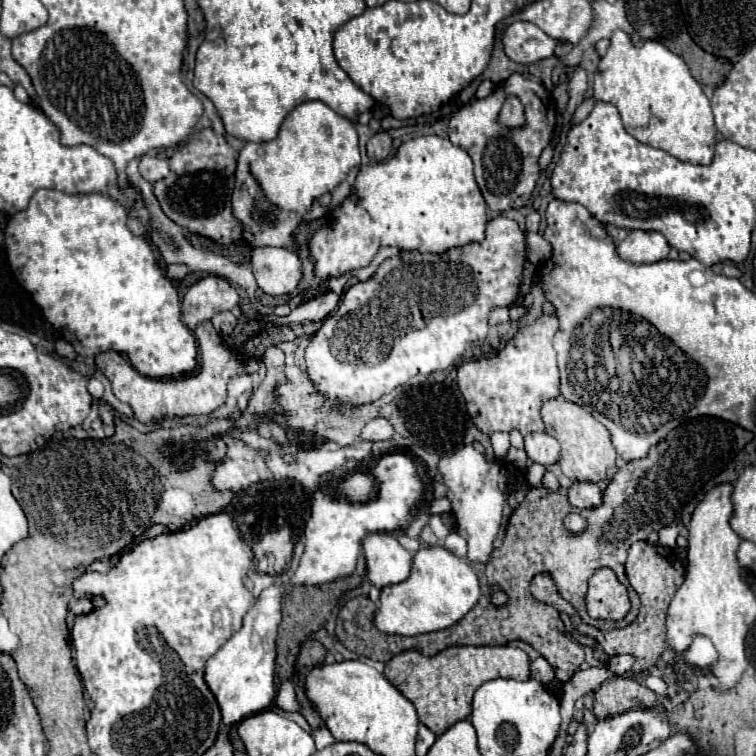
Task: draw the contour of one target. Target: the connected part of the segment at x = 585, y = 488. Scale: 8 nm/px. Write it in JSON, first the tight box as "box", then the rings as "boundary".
{"box":[568,482,604,508],"boundary":[[[578,482],[568,488],[568,500],[576,508],[598,508],[602,504],[604,490],[592,482]]]}

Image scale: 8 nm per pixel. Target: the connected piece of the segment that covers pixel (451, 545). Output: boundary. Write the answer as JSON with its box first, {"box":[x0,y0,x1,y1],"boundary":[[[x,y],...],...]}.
{"box":[444,532,468,558],"boundary":[[[450,532],[450,534],[448,534],[448,538],[444,540],[444,546],[446,546],[450,552],[458,554],[460,558],[466,558],[468,544],[466,544],[466,540],[464,540],[460,534],[456,534],[456,532]]]}

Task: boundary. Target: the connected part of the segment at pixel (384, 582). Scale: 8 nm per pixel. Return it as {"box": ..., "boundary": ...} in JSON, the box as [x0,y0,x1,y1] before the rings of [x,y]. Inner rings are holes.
{"box":[362,534,412,588],"boundary":[[[368,534],[362,540],[368,580],[376,588],[398,584],[408,578],[412,554],[390,534]]]}

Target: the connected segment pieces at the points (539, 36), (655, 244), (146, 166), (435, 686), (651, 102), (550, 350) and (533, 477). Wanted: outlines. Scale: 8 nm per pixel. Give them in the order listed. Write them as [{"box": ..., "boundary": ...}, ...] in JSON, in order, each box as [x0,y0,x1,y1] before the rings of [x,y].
[{"box":[504,22,556,64],"boundary":[[[514,22],[504,30],[504,52],[510,60],[520,64],[532,64],[554,54],[556,40],[546,36],[532,22]]]},{"box":[618,230,670,264],"boundary":[[[632,230],[626,240],[618,244],[618,254],[622,260],[634,264],[650,264],[664,260],[670,252],[666,238],[660,232],[646,232],[646,230]]]},{"box":[140,154,168,182],"boundary":[[[146,154],[140,158],[140,174],[142,178],[146,178],[148,182],[158,182],[162,178],[166,178],[168,174],[168,160],[160,158],[160,156],[152,156],[152,154]]]},{"box":[384,646,528,736],"boundary":[[[452,646],[430,658],[416,650],[402,652],[386,664],[384,676],[414,704],[420,722],[440,736],[452,724],[470,716],[472,694],[478,686],[494,678],[528,680],[528,666],[526,652],[516,646]]]},{"box":[571,30,716,164],"boundary":[[[616,30],[610,36],[610,48],[598,64],[592,97],[575,111],[571,123],[576,125],[591,112],[596,102],[608,102],[618,108],[624,128],[638,142],[670,152],[674,158],[692,164],[710,164],[714,156],[716,126],[702,86],[694,80],[686,62],[656,40],[634,46],[630,36]]]},{"box":[458,314,560,436],"boundary":[[[542,314],[532,324],[520,326],[516,336],[494,358],[470,360],[458,368],[458,388],[478,430],[488,436],[498,430],[520,430],[522,434],[544,430],[540,406],[560,396],[556,350],[552,346],[556,330],[558,318]]]},{"box":[528,462,546,486],"boundary":[[[534,462],[534,464],[528,468],[528,482],[530,482],[532,486],[534,486],[534,484],[538,484],[538,482],[542,480],[544,472],[546,472],[546,466],[544,466],[544,464]]]}]

